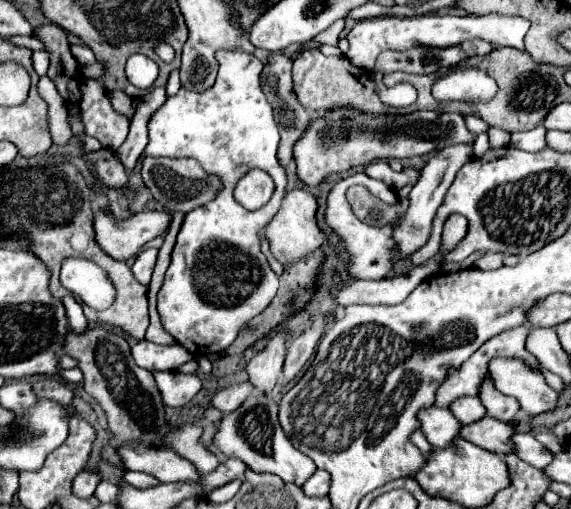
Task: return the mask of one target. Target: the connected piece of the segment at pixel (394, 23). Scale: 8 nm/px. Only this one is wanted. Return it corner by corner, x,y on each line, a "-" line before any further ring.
378,16
378,18
366,18
356,22
356,26
348,32
350,50
346,52
346,58
364,68
372,70
376,56
382,50
408,50
416,48
416,44
426,48
452,48
456,44
462,44
470,38
486,38
494,40
498,36
498,46
512,46
512,48
524,48
524,36
528,32
530,24
524,18
518,16
416,16
416,18
396,18
396,16

